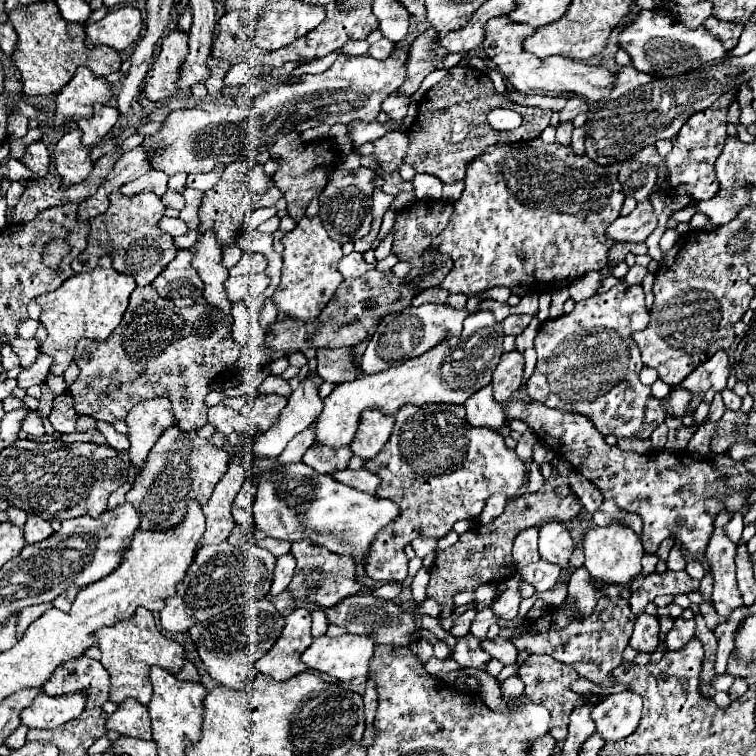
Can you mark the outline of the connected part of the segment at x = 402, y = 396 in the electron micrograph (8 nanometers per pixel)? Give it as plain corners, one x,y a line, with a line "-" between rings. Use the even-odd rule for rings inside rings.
485,311
485,317
479,317
481,323
477,323
477,317
467,317
465,319
465,329
463,335
459,337
447,337
445,341
437,343
431,351
423,353
417,359
409,359
397,367
391,367
387,371
375,373
375,375
363,375
357,377
355,381
349,383
341,383
337,385
329,397
325,397
325,409
317,419
317,441
321,445
329,445
329,447
343,447
349,445
355,437
357,425
359,425
359,417
361,411
365,409
383,409
383,413
387,415
395,415
399,411
399,407
403,407
405,403
413,403
413,405
425,405
425,403
457,403
463,405
473,393
477,393
481,387
491,383
491,373
495,371
495,359
501,357
501,345
503,345
503,325
491,315
491,311

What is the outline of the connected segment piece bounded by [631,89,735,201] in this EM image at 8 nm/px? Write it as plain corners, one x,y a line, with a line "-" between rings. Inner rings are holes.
729,89
723,93
711,107
693,113
681,127
677,141
673,145
673,151
663,159
654,145
646,146
637,152
631,160
638,160
642,163
653,165
657,171
665,165
669,169
667,181
671,185
671,191
677,195
689,193
695,201
713,199
719,191
719,181
715,177
715,161
723,151
723,145
727,141
727,109
735,101
735,89

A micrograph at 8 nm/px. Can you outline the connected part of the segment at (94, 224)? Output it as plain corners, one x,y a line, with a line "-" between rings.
115,191
109,197
111,205
103,217
95,217
89,221
89,239
87,239
87,249
71,263
71,269
75,273
91,271
99,257
109,255
113,259
113,269
119,273
131,275
137,285
151,285
153,279
167,267
169,261
173,261
177,247
173,245
173,237
163,233
157,223
165,215
165,205
161,199
149,191
139,193
135,197
121,195
121,191

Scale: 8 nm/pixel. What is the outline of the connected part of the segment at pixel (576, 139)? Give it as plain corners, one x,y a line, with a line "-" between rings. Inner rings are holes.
577,127
573,131
573,143
571,143
571,147
573,147
573,151
577,155
585,155
585,129
583,127

